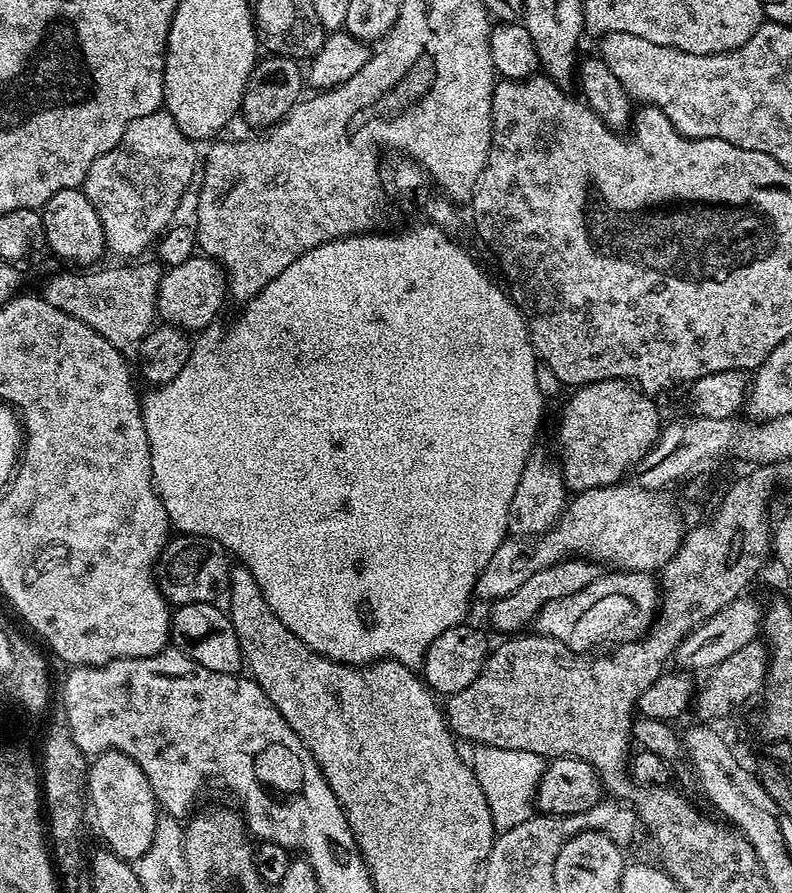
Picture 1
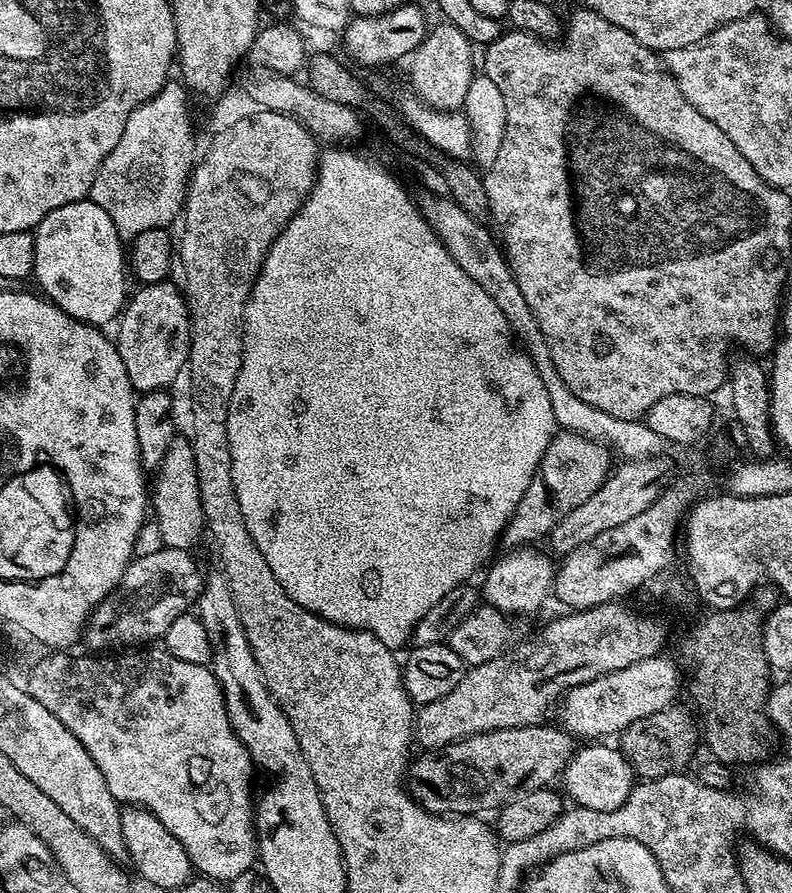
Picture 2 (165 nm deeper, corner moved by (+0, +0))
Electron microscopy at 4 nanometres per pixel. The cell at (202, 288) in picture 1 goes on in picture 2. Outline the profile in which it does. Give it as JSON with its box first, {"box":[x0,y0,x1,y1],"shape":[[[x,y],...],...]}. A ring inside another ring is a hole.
{"box":[114,282,192,394],"shape":[[[165,282],[162,284],[145,284],[143,286],[137,287],[137,292],[131,293],[130,299],[125,303],[123,312],[120,313],[118,317],[118,325],[120,324],[120,329],[117,330],[116,336],[114,335],[114,343],[118,354],[122,358],[122,366],[126,366],[126,374],[130,378],[133,389],[137,393],[147,394],[159,392],[161,390],[167,389],[167,384],[172,384],[176,379],[181,379],[182,373],[185,371],[188,362],[188,351],[190,350],[190,342],[192,341],[192,323],[188,317],[188,301],[185,300],[183,291],[179,287],[176,288],[172,285],[172,282]]]}

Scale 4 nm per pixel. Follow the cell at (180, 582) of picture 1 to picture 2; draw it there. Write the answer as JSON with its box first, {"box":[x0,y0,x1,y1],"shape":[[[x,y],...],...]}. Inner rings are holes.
{"box":[82,546,205,650],"shape":[[[161,546],[157,552],[148,552],[145,556],[137,555],[129,564],[112,595],[107,596],[89,616],[82,633],[83,643],[88,643],[92,647],[89,649],[92,650],[124,650],[129,646],[144,646],[149,642],[159,641],[166,634],[166,630],[170,630],[174,618],[185,615],[195,605],[204,588],[205,573],[200,573],[195,558],[186,548]]]}

